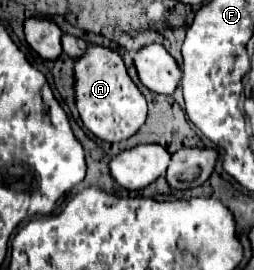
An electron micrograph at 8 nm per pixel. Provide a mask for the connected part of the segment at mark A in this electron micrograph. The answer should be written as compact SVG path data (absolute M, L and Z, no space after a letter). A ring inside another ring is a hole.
M87 44L87 50L73 60L75 104L83 124L101 140L121 142L131 138L147 118L147 102L127 74L121 56L109 46Z

